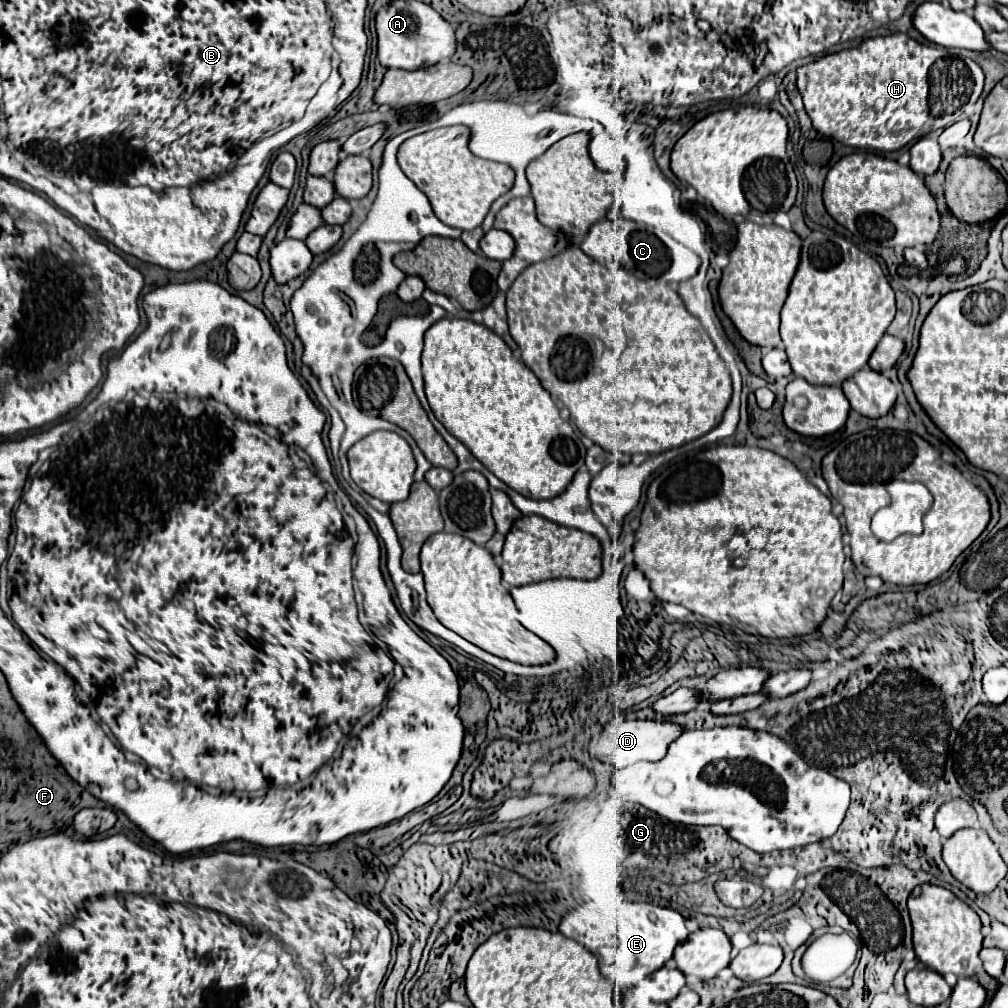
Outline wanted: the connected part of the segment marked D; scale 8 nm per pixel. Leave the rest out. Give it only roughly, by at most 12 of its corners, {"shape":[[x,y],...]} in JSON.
{"shape":[[612,716],[588,754],[614,768],[658,762],[684,728]]}

